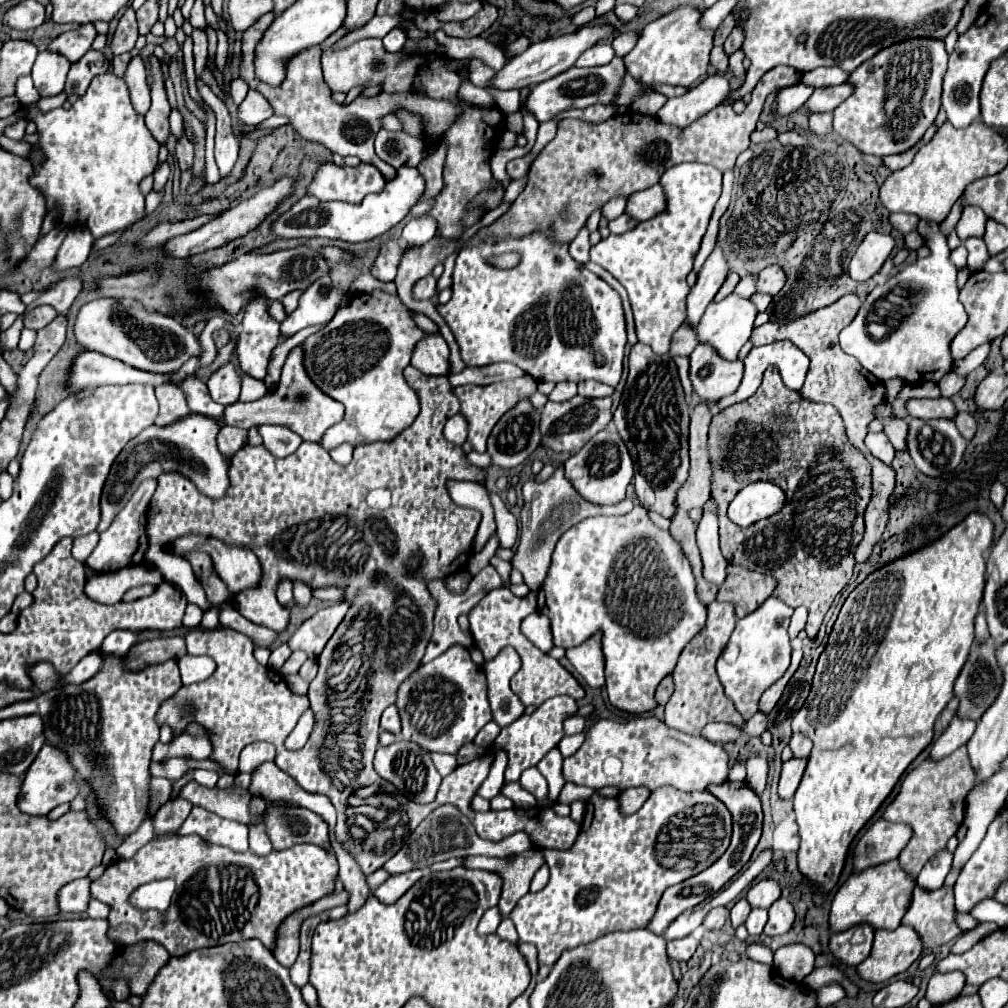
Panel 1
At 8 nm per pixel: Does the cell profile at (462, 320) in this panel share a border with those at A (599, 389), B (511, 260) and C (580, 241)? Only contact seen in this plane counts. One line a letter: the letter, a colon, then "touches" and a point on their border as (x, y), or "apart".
A: touches (597, 381)
B: touches (504, 253)
C: touches (573, 257)

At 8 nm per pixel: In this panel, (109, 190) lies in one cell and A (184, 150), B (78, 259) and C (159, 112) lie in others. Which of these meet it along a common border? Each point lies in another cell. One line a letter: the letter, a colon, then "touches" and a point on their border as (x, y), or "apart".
A: apart
B: touches (86, 228)
C: touches (151, 132)

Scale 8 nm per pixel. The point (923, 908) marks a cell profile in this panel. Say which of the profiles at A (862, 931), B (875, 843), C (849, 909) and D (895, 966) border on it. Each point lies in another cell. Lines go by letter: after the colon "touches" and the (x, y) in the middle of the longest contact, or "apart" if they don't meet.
A: apart
B: apart
C: touches (909, 904)
D: touches (916, 932)

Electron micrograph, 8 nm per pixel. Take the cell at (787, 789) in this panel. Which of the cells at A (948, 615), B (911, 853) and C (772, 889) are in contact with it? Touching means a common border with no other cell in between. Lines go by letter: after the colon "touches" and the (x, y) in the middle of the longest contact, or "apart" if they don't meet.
A: touches (801, 778)
B: apart
C: apart

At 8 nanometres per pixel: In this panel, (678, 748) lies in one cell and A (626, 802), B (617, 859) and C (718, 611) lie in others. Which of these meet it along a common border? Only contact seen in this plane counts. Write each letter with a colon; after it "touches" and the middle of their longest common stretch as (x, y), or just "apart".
A: touches (637, 786)
B: touches (676, 789)
C: touches (680, 729)

